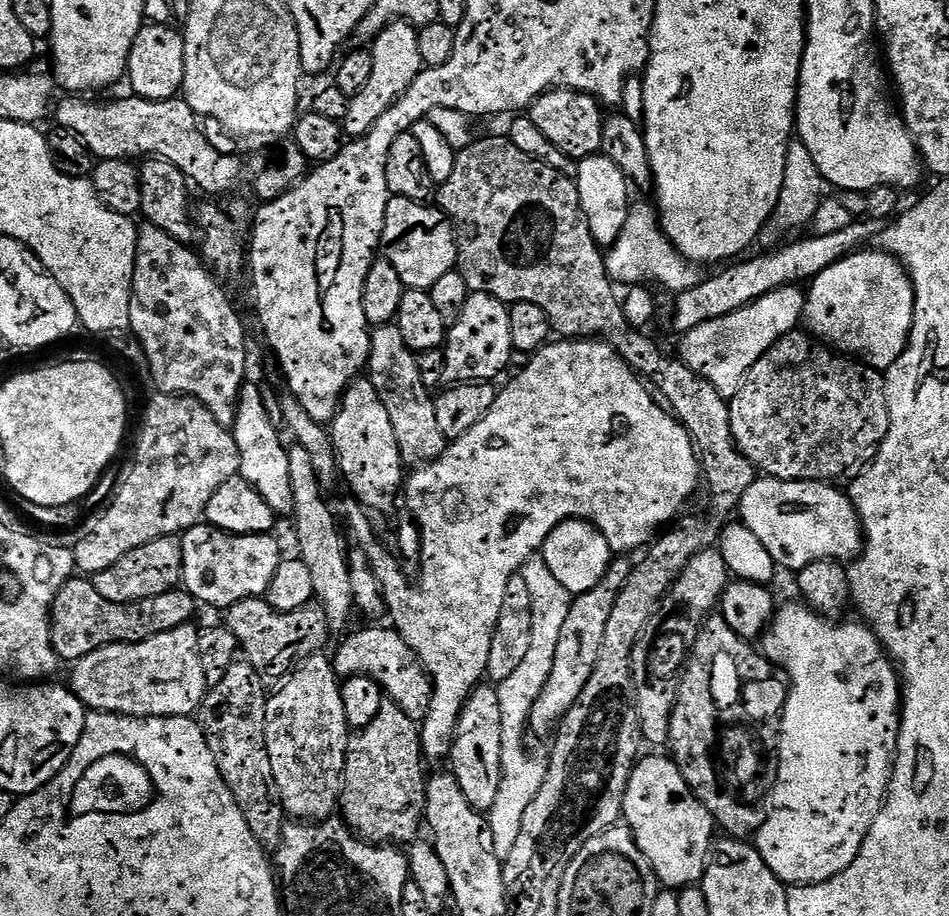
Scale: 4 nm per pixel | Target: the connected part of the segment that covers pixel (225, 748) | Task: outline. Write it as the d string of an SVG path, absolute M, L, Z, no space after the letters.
M237 658L226 670L226 674L216 684L211 685L204 701L198 709L198 723L208 743L208 748L214 754L214 762L222 774L228 789L234 794L238 806L244 811L246 822L250 822L250 830L254 838L266 850L280 847L280 835L284 832L286 813L280 796L276 792L276 784L272 780L270 754L264 747L264 723L266 722L266 691L265 681L256 672L256 667L248 660Z

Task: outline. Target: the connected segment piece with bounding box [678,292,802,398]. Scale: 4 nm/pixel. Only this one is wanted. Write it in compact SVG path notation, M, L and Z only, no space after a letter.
M771 292L742 310L702 322L702 326L694 326L694 330L683 333L679 359L690 366L690 370L710 381L725 398L736 396L744 375L754 366L754 362L758 362L758 358L762 358L774 342L801 323L799 311L788 312L785 316L780 313L780 298L780 292Z

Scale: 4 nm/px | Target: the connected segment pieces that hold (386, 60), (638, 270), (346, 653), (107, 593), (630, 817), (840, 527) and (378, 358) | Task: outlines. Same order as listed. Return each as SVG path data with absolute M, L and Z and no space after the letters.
M393 20L387 24L371 41L370 51L374 58L374 70L366 86L362 86L362 90L358 90L358 94L349 99L348 117L342 121L345 137L348 138L365 136L374 122L378 122L378 118L382 118L382 114L394 106L397 98L410 87L424 68L422 54L418 54L418 31L405 20Z
M633 203L629 207L622 232L612 247L607 249L604 258L608 277L617 285L624 284L623 286L644 286L649 283L647 280L653 280L654 283L661 284L669 294L685 292L698 286L698 282L706 279L705 269L686 260L668 241L668 235L660 227L659 215L654 211L653 205L649 204Z
M390 626L364 628L352 633L333 655L333 668L339 677L369 676L378 682L391 703L396 704L411 720L420 722L428 712L432 696L431 677L400 632Z
M163 536L146 542L146 546L138 546L122 554L122 558L114 562L114 566L106 566L106 570L95 573L91 581L94 590L98 590L98 594L102 594L106 602L137 604L139 600L154 598L158 594L173 591L181 583L183 570L180 540Z
M646 756L632 765L624 795L623 823L642 850L651 875L653 872L665 889L683 890L699 885L714 848L713 816L692 792L672 758Z
M757 478L740 499L738 516L758 534L758 542L770 550L781 569L799 570L819 560L848 562L860 555L864 533L856 507L836 488L839 487L819 480Z
M395 323L373 327L370 335L372 345L368 354L366 376L372 381L374 390L378 390L382 406L386 406L386 414L390 414L390 423L394 425L394 438L398 438L400 459L412 466L437 460L450 441L438 427L438 414L434 414L436 401L419 372L417 353L406 346L406 338L402 338L402 330L397 328Z

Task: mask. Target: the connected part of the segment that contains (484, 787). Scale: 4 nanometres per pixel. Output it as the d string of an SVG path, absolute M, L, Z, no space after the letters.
M491 683L477 684L468 695L460 720L456 723L456 736L452 739L450 763L452 763L450 771L456 777L458 786L462 786L462 794L466 794L466 802L470 802L470 806L474 806L481 814L491 813L494 802L498 798L502 778L502 706L498 702L498 691Z

